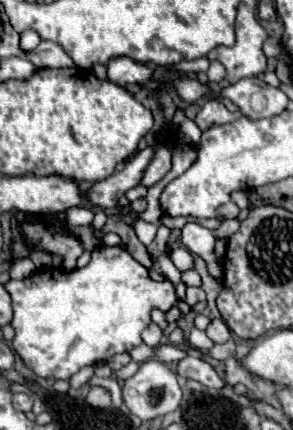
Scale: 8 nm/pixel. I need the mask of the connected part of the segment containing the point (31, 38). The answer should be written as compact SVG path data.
M26 30L22 32L22 40L20 40L24 50L34 50L38 46L38 32L36 30Z

